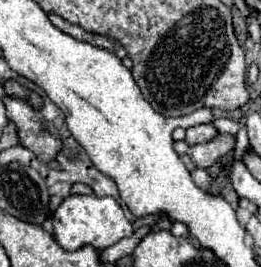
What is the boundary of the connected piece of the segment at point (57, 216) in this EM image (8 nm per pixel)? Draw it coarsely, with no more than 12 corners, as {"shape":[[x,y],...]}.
{"shape":[[67,196],[53,214],[65,250],[97,250],[133,234],[119,202]]}

